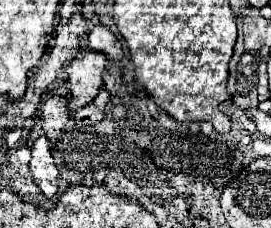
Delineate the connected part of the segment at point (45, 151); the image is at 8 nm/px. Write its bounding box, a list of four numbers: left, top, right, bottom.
[30,136,58,196]

